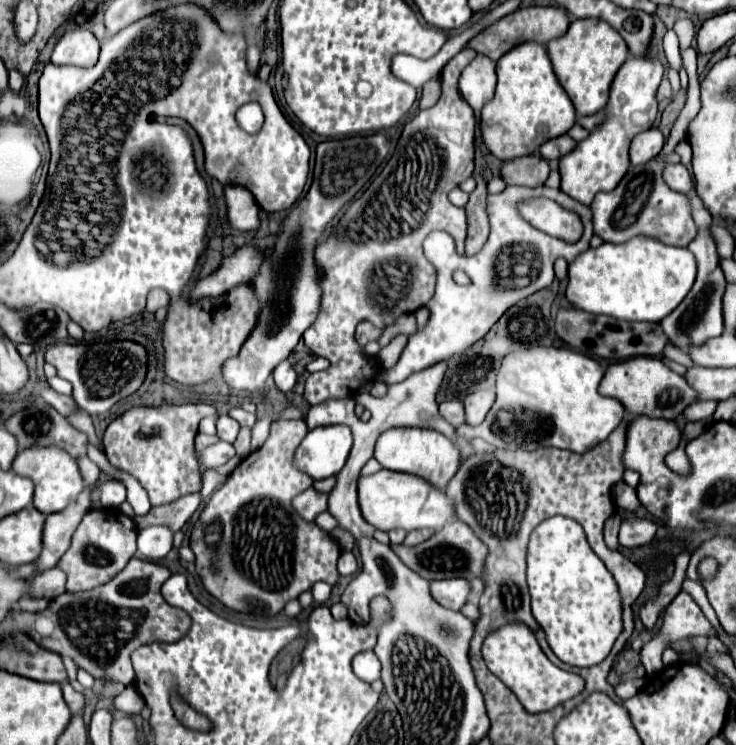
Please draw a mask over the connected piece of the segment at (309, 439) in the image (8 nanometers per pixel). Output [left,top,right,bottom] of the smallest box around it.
[296,425,352,479]

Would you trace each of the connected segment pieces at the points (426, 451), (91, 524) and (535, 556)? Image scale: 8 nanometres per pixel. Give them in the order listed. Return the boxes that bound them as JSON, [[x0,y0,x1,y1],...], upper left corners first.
[[374,427,462,487],[58,507,136,591],[528,517,622,667]]

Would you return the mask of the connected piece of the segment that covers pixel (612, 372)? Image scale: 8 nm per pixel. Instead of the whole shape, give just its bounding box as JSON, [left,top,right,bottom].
[600,357,718,423]

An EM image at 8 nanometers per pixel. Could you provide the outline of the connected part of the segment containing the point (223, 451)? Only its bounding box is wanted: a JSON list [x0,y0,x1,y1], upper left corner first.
[196,441,234,469]

